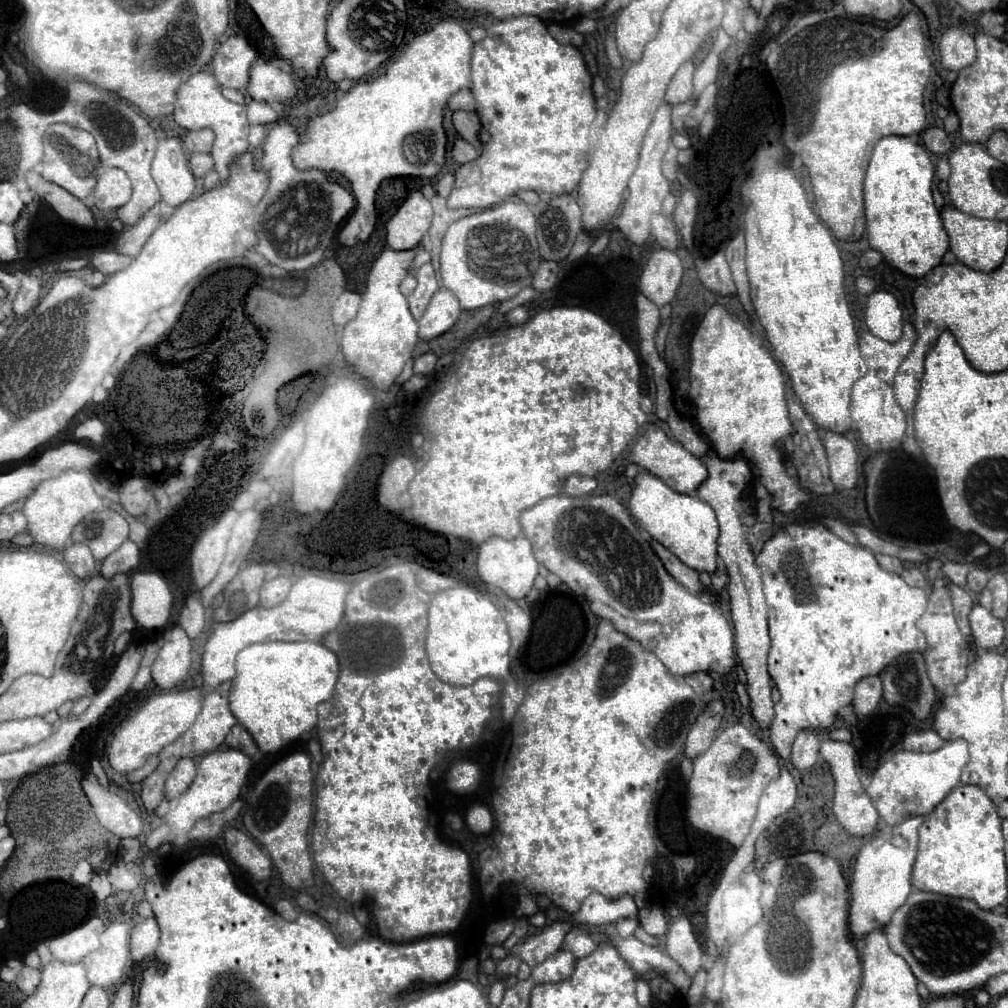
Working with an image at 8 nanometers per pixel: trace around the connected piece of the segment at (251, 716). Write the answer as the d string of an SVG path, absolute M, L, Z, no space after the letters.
M254 643L238 653L230 709L264 753L282 751L290 741L316 727L316 707L332 697L338 673L340 663L336 653L322 643Z

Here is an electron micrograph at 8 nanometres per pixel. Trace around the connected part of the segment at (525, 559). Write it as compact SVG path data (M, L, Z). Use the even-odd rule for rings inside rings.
M490 537L478 549L476 571L478 571L478 577L486 585L500 587L512 599L522 599L532 589L532 583L538 575L538 561L534 557L534 549L526 537L516 537L516 539Z

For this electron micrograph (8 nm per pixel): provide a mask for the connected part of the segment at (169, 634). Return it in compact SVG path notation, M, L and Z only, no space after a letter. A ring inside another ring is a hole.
M182 627L164 631L164 645L152 665L154 683L160 689L174 689L188 677L192 665L192 643Z

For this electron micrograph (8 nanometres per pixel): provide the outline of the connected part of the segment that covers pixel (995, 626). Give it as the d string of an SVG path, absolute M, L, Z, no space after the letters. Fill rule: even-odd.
M974 605L970 613L970 627L974 633L974 645L978 649L994 649L1004 639L1004 625L982 605Z

